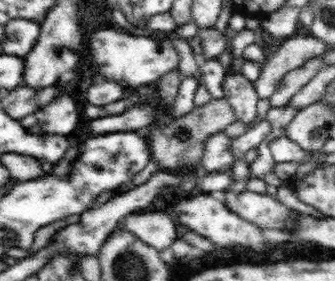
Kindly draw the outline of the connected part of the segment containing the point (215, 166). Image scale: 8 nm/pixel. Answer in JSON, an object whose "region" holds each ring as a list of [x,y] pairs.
{"region":[[[221,131],[205,138],[205,148],[200,161],[205,174],[215,171],[229,171],[234,162],[231,151],[232,138]]]}

